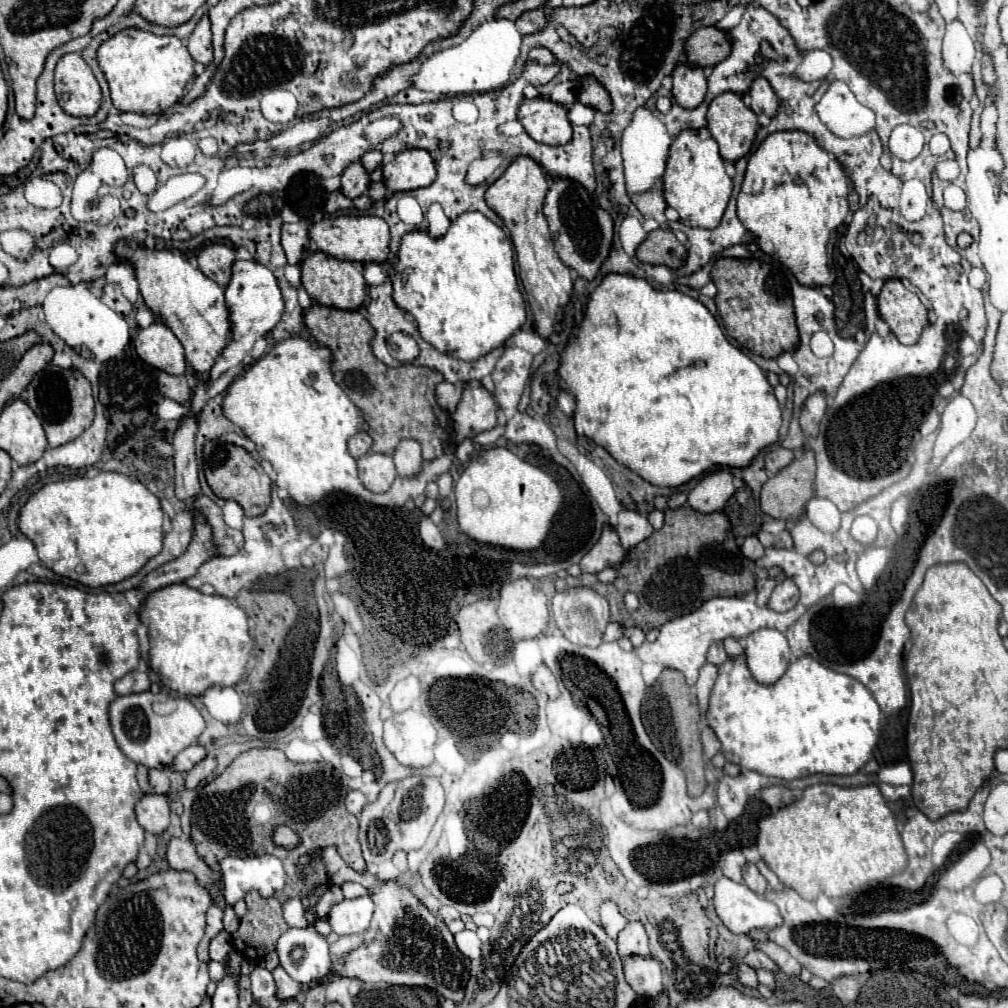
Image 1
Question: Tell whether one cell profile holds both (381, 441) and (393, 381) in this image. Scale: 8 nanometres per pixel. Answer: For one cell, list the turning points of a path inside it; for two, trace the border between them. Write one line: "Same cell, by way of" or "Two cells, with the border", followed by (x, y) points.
Same cell, by way of (397, 424)

